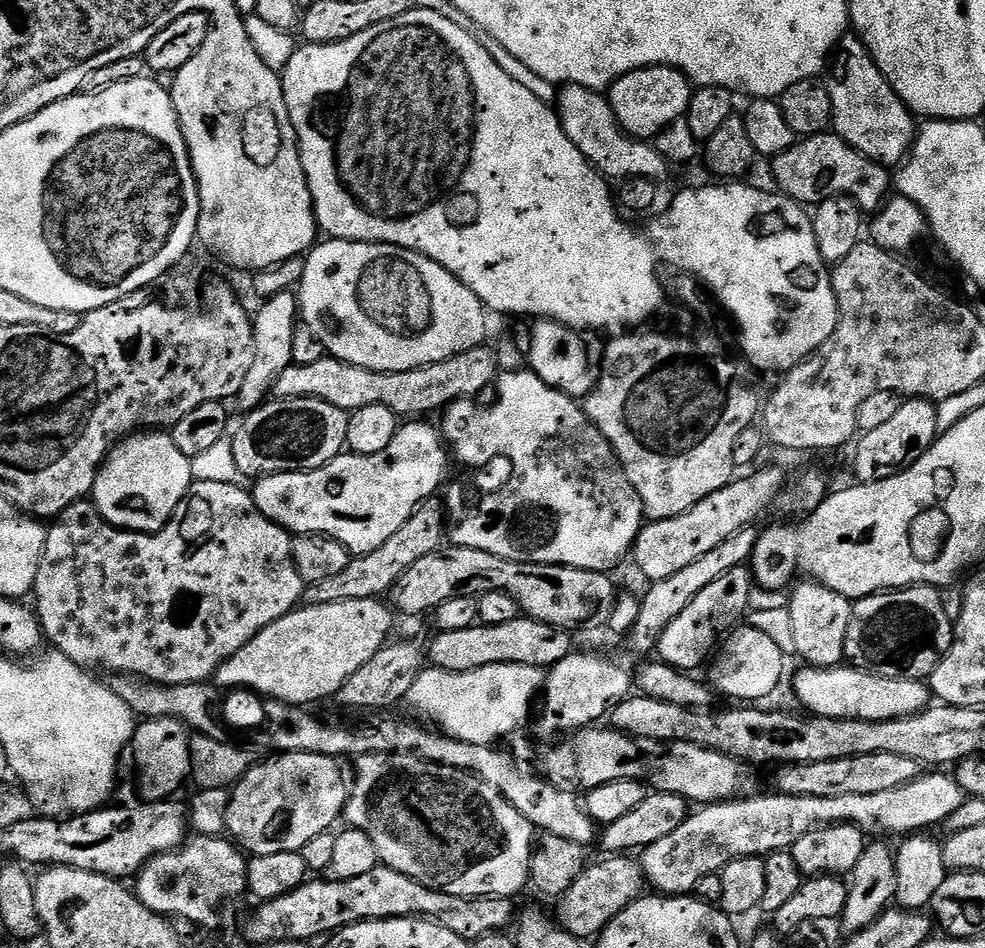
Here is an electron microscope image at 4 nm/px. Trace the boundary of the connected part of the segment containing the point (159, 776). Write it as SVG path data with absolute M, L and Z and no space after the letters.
M154 718L144 720L132 736L130 756L136 763L136 776L140 779L140 797L145 804L168 802L188 780L193 771L193 758L189 746L188 725L174 718Z

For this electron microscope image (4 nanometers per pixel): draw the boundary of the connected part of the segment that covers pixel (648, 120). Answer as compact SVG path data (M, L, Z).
M654 64L650 68L639 68L626 73L607 89L608 104L614 110L621 128L629 137L651 141L666 126L681 119L690 106L694 85L684 73L665 64Z

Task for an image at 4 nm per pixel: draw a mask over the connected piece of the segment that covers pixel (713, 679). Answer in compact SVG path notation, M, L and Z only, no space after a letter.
M754 626L747 627L737 627L727 633L728 641L725 642L724 649L723 644L719 649L720 657L718 652L716 665L706 680L719 695L721 692L722 695L729 696L732 702L764 702L760 700L766 699L784 676L786 657L768 635L762 634L762 630Z

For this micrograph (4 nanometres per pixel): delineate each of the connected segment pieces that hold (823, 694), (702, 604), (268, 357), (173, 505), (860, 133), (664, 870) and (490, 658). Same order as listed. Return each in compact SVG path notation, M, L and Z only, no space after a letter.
M841 666L838 668L801 667L796 676L796 696L813 716L825 716L831 720L897 720L924 711L930 704L930 688L923 680L899 680L864 672L861 668Z
M747 567L730 570L730 574L718 578L718 582L710 582L710 586L706 586L706 590L702 590L702 594L698 594L698 598L694 598L694 602L690 602L682 614L678 614L678 618L674 618L666 630L662 630L658 645L659 659L677 670L696 670L692 668L698 667L708 655L713 655L717 647L716 631L719 628L731 629L737 623L735 620L744 611L749 611L748 599L752 596L752 588L754 577Z
M295 291L283 292L267 297L260 310L254 314L252 334L254 337L254 351L250 374L246 374L246 382L242 382L242 390L238 397L241 413L247 414L254 408L260 407L273 395L278 378L282 370L286 370L294 362L292 348L294 342L294 328L298 321L298 296Z
M141 430L121 440L108 453L96 475L90 500L107 524L127 528L129 532L161 532L193 483L191 459L174 446L171 435L164 430Z
M854 47L837 55L835 60L831 65L833 74L826 82L831 96L835 135L841 136L852 148L857 148L868 160L885 166L903 164L916 141L917 117L900 101L885 75L878 70L867 48Z
M936 770L933 776L921 774L914 782L894 790L882 790L882 794L846 794L846 798L810 798L809 796L786 796L771 794L763 796L757 794L747 798L725 800L722 804L706 804L697 807L688 819L674 830L674 834L666 834L659 842L654 842L649 848L643 849L642 867L644 879L652 884L657 893L665 896L686 896L695 893L698 882L707 876L715 876L720 869L726 867L731 860L739 856L758 856L767 858L774 852L791 849L798 838L802 838L814 828L830 824L843 824L851 822L866 834L880 838L883 832L904 832L903 834L916 834L921 830L928 830L931 824L943 825L962 806L966 799L965 792L959 788L958 782L951 776L943 776L943 771Z
M522 614L514 622L506 622L503 626L478 622L466 630L436 632L432 645L427 645L426 656L431 667L451 672L478 670L482 666L495 664L521 664L547 670L574 651L572 636L573 633L567 628L550 626Z

